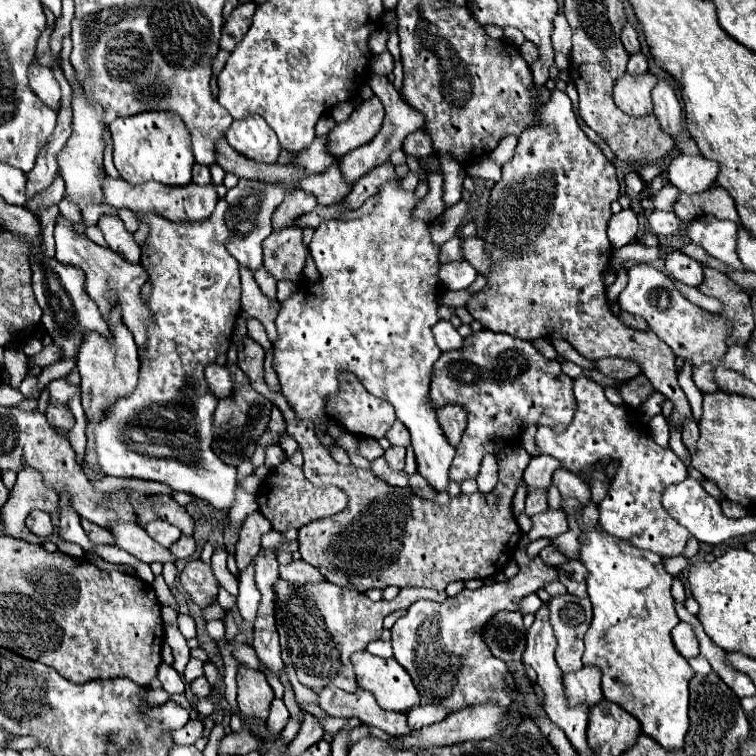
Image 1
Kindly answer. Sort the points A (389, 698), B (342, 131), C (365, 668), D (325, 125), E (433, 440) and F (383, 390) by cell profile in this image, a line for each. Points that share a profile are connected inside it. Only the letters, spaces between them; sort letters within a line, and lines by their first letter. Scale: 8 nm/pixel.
A C
B
D
E F

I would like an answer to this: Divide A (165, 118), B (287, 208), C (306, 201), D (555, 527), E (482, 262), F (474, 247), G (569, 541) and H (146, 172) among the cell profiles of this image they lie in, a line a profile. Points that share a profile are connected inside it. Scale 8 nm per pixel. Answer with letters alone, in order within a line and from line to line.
A H
B C
D
E F
G

